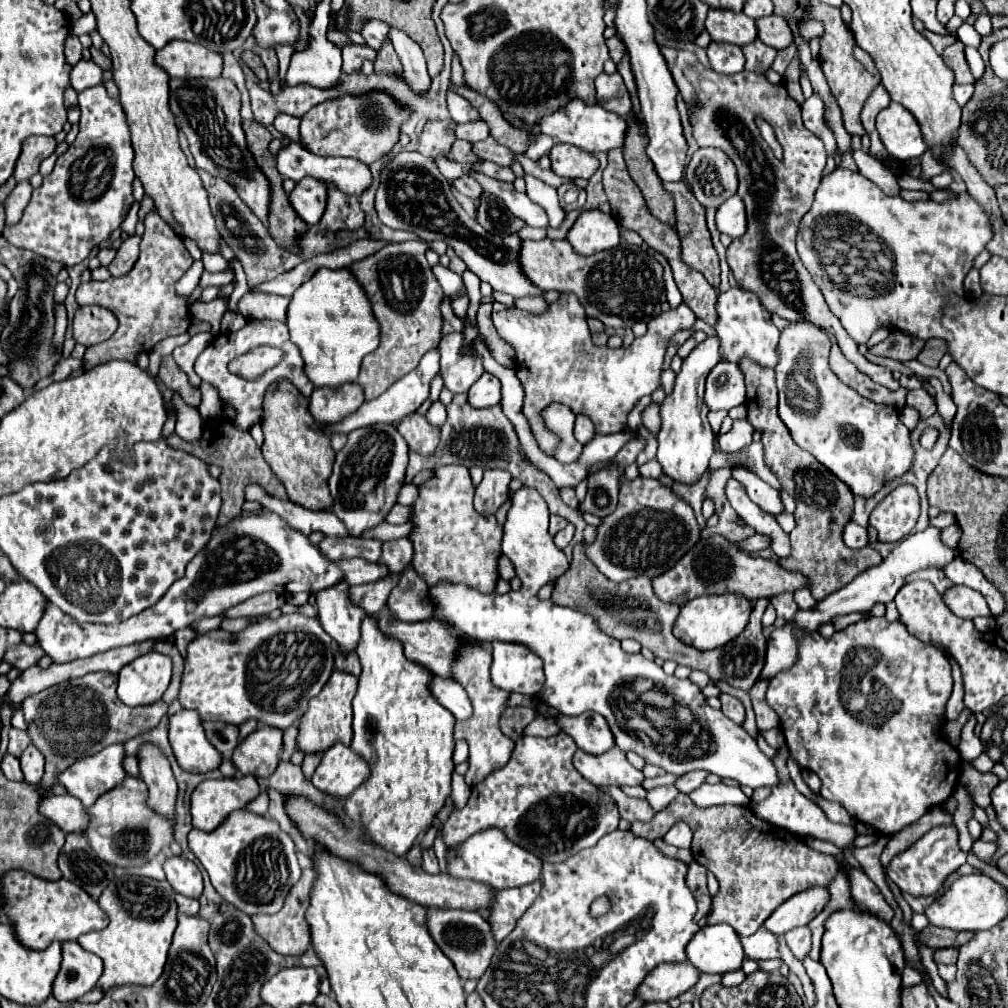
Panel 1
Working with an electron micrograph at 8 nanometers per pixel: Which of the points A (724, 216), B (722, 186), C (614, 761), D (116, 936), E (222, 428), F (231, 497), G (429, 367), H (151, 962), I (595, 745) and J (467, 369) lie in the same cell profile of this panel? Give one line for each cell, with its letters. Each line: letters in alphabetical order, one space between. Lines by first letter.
A
B
C
D H
E F
G
I
J

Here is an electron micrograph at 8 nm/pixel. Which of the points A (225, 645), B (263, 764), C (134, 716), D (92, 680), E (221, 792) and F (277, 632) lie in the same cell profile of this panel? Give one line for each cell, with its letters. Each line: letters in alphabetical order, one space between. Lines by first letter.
A F
B
C D
E

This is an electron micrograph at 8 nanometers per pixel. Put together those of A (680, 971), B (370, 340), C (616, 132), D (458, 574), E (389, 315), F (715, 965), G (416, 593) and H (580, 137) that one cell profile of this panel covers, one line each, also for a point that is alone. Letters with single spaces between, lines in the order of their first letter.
A
B
C H
D
E
F
G

